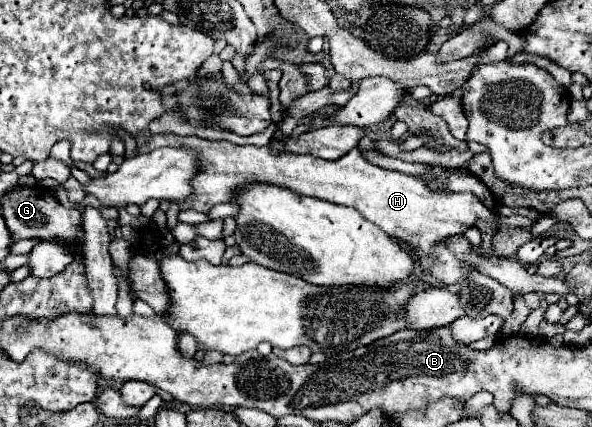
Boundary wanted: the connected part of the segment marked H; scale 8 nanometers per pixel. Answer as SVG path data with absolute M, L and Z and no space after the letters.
M152 134L150 140L144 146L136 148L136 154L150 152L160 146L186 146L192 150L198 150L198 156L202 158L202 170L198 170L198 176L194 176L194 194L183 202L171 201L170 208L166 212L167 228L171 231L178 223L177 215L182 210L198 210L198 212L210 212L212 206L220 202L232 202L236 192L248 184L274 184L282 188L290 188L296 194L302 196L314 196L332 204L352 206L364 218L374 222L378 228L382 228L386 234L390 234L396 240L406 240L412 246L416 246L426 262L426 256L430 248L454 234L464 234L468 228L478 226L482 220L484 224L490 224L494 230L500 226L516 226L516 228L532 228L534 222L526 216L510 216L504 218L498 212L486 208L476 194L472 192L442 192L442 190L430 190L422 178L408 176L396 170L386 170L376 164L370 164L360 148L350 150L350 154L328 162L314 156L298 156L298 154L280 154L274 156L268 146L236 146L226 140L202 140L198 136L176 136L176 134Z

